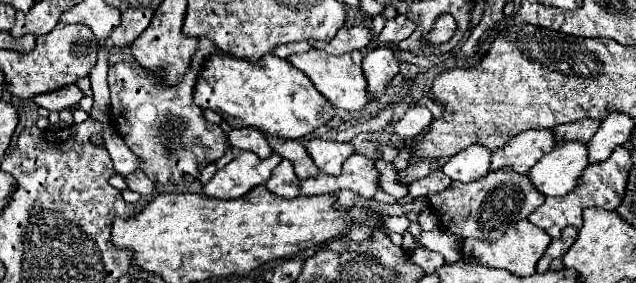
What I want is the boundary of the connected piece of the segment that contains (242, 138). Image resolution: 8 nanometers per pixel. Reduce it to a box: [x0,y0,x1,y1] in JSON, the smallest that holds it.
[228,128,272,158]

